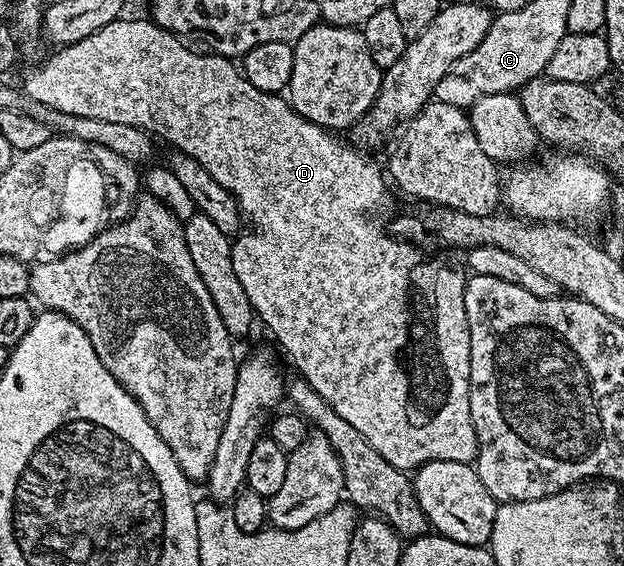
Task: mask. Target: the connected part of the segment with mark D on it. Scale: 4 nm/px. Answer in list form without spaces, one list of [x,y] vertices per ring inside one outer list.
[[[120,16],[114,22],[105,24],[105,28],[93,32],[93,36],[85,36],[85,40],[77,40],[77,44],[56,49],[53,52],[55,54],[24,76],[22,91],[33,100],[61,112],[132,125],[147,131],[156,139],[164,138],[168,147],[193,156],[193,160],[197,160],[197,164],[201,164],[201,168],[205,168],[205,172],[209,172],[209,176],[213,176],[213,180],[217,180],[221,188],[225,188],[236,198],[242,217],[246,221],[248,218],[255,225],[255,230],[244,229],[232,241],[233,269],[249,296],[258,321],[263,321],[271,329],[280,348],[299,369],[298,377],[311,385],[331,405],[333,412],[337,412],[337,416],[342,416],[346,422],[353,424],[353,428],[357,428],[357,432],[361,432],[361,436],[365,436],[365,440],[369,440],[369,444],[373,444],[373,448],[377,448],[377,452],[381,452],[381,456],[385,456],[385,460],[389,460],[389,464],[393,464],[398,470],[411,472],[433,460],[474,463],[479,445],[477,432],[473,428],[473,416],[469,412],[469,320],[465,316],[468,275],[464,267],[460,263],[459,267],[455,262],[446,262],[443,258],[426,258],[419,251],[422,249],[418,245],[392,236],[389,230],[387,235],[387,230],[383,227],[383,213],[386,212],[391,198],[387,195],[389,182],[385,177],[384,167],[382,170],[373,159],[366,158],[357,147],[342,142],[339,139],[342,137],[336,136],[332,131],[324,130],[302,118],[286,97],[255,88],[232,59],[192,48],[184,39],[175,37],[155,22],[143,18]]]

